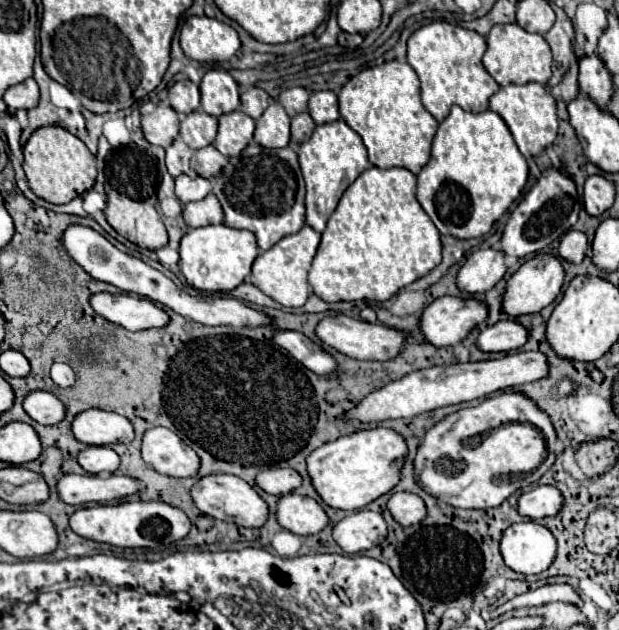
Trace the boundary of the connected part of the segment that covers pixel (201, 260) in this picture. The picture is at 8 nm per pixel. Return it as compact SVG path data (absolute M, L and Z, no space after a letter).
M207 225L191 229L181 239L181 273L187 283L199 291L233 291L251 273L251 265L259 255L255 235L251 231L231 229L227 225Z

